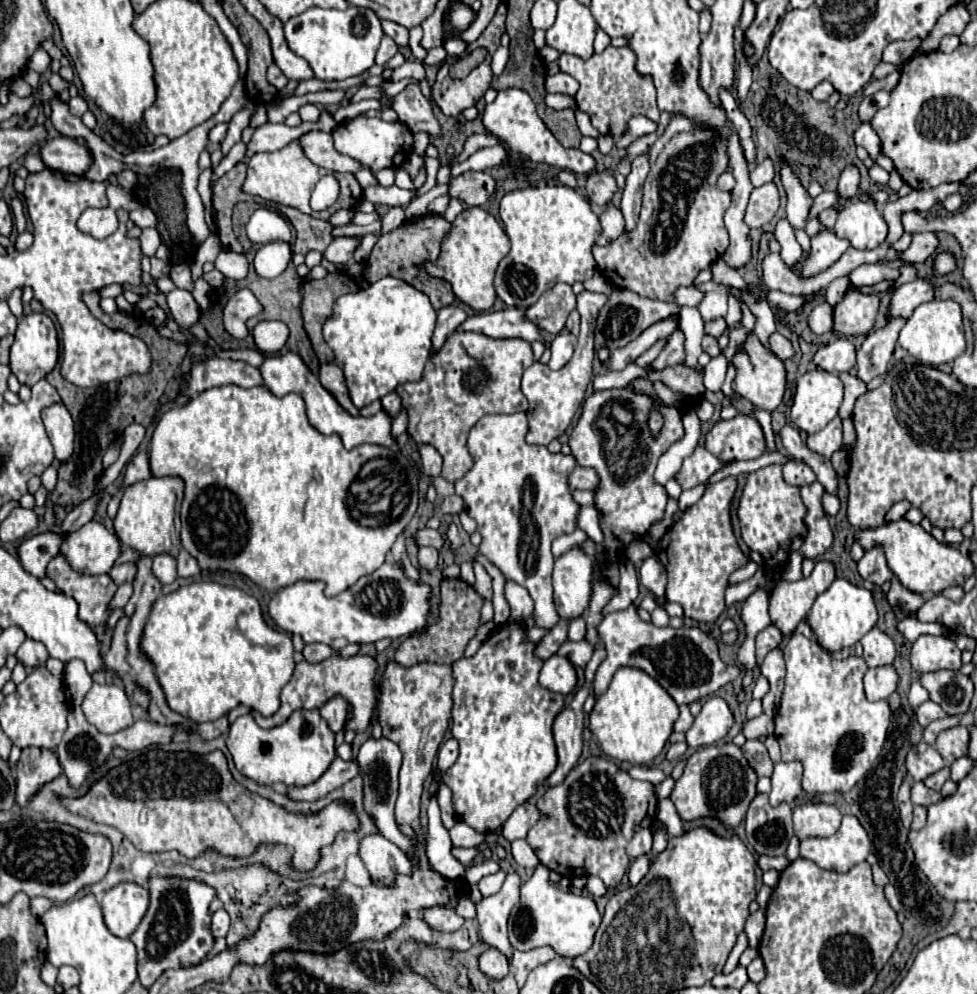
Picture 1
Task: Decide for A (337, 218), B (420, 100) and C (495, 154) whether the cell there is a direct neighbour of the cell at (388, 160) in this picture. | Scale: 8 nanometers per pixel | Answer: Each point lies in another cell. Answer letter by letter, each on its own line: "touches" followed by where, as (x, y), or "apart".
A: apart
B: touches (406, 126)
C: apart

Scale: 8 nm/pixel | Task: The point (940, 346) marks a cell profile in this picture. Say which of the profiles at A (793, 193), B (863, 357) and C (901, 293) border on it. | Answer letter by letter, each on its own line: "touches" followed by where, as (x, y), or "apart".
A: apart
B: touches (900, 329)
C: touches (920, 304)

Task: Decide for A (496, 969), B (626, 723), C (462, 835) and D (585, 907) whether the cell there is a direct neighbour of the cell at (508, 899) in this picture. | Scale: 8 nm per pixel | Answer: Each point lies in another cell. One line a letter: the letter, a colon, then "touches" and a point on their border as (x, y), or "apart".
A: touches (501, 952)
B: apart
C: apart
D: touches (509, 916)

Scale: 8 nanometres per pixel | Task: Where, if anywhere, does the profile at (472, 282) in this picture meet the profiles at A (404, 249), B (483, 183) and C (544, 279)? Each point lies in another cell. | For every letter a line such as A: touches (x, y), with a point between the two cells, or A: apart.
A: touches (444, 280)
B: touches (474, 206)
C: touches (500, 259)

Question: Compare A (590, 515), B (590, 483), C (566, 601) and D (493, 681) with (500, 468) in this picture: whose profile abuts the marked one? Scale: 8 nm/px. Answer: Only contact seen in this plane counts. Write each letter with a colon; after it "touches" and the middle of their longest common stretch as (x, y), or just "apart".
A: touches (576, 517)
B: touches (567, 476)
C: touches (553, 591)
D: touches (526, 590)

